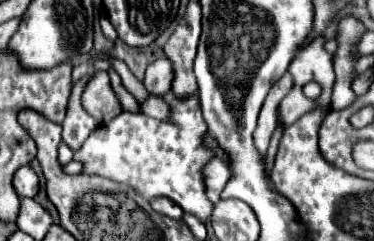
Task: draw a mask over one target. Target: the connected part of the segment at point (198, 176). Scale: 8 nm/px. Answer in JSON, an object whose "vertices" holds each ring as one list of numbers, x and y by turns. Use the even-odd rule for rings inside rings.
{"vertices":[[172,91,162,97,170,105,170,117,166,121,152,119,142,113,130,113,122,111,118,117,114,117,108,125,96,127,90,137,84,141,84,145,74,151,74,161,82,163,82,171,86,175,98,175,106,177,124,185,130,185,136,189,146,201,152,201,156,197,166,197,172,199,176,205,180,205,186,213,196,215,204,225,210,223,214,203,206,195,206,177,204,177,204,167,216,157,216,153,206,147,206,123,202,121,200,113,200,101,198,95,186,95,186,97,176,97]]}

